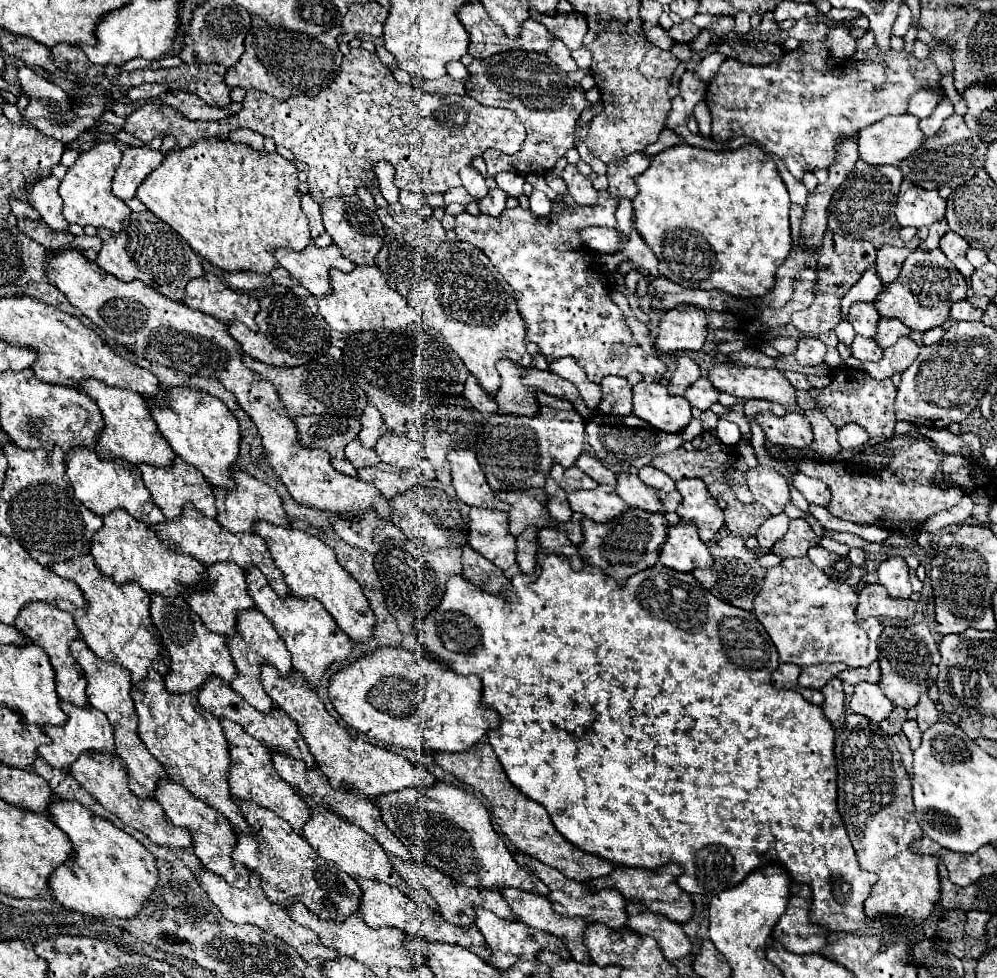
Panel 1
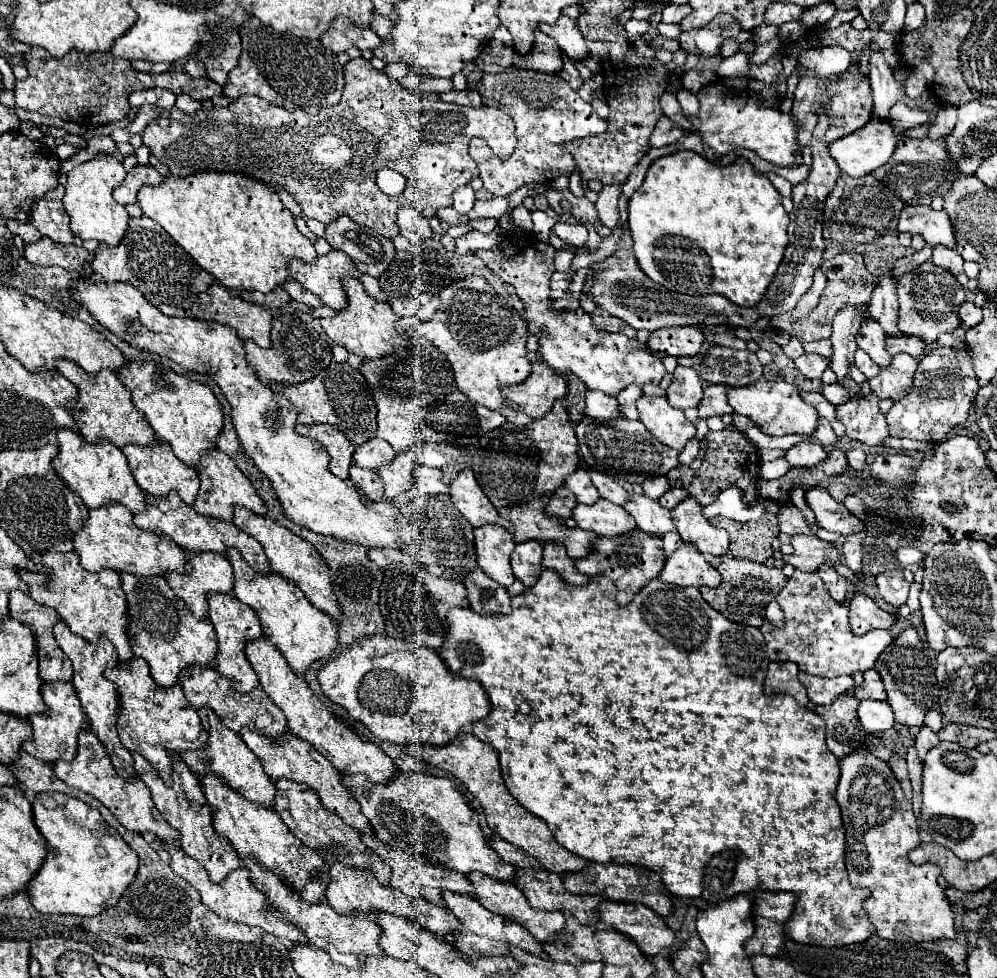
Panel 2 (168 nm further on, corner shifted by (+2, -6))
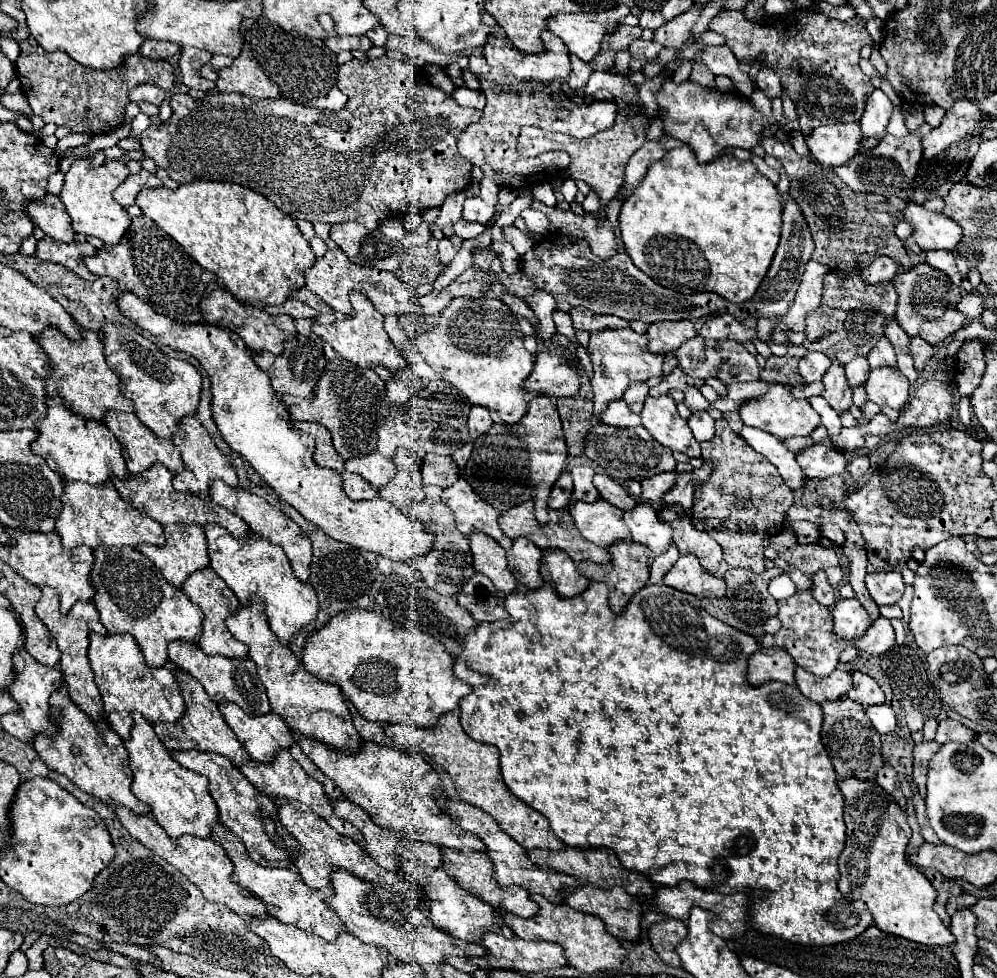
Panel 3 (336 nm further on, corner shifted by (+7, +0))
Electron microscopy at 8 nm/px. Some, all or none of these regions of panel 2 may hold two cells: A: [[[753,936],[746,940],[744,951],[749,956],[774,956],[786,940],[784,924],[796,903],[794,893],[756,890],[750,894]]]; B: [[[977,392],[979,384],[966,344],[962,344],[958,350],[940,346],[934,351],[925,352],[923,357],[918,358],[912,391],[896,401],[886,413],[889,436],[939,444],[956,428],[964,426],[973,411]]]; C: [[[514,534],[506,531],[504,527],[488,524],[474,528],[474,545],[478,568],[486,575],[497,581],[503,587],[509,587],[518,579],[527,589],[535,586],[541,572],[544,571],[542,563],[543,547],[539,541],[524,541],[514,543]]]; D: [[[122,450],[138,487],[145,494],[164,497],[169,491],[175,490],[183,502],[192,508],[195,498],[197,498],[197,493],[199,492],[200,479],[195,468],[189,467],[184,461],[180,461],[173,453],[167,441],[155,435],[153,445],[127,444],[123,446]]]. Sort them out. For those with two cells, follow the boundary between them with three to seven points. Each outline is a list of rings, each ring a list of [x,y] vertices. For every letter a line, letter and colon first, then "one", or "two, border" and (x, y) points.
A: one
B: one
C: two, border (516, 543), (509, 556), (509, 564), (516, 578)
D: one

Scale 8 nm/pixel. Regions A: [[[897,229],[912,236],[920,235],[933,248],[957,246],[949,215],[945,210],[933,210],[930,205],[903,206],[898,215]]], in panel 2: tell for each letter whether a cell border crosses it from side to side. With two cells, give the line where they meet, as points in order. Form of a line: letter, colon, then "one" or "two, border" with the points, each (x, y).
A: one

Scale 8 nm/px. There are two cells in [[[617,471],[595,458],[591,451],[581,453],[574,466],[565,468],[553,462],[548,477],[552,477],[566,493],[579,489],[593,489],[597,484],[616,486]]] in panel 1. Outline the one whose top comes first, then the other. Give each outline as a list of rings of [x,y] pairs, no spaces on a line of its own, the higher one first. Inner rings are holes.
[[[589,450],[579,455],[577,461],[574,463],[574,467],[583,471],[586,475],[589,475],[597,484],[616,486],[617,471],[606,467],[606,465],[604,465],[599,458],[595,458]]]
[[[553,462],[548,477],[557,481],[557,484],[568,494],[579,489],[593,489],[597,485],[596,481],[580,469],[574,466],[565,468],[556,462]]]

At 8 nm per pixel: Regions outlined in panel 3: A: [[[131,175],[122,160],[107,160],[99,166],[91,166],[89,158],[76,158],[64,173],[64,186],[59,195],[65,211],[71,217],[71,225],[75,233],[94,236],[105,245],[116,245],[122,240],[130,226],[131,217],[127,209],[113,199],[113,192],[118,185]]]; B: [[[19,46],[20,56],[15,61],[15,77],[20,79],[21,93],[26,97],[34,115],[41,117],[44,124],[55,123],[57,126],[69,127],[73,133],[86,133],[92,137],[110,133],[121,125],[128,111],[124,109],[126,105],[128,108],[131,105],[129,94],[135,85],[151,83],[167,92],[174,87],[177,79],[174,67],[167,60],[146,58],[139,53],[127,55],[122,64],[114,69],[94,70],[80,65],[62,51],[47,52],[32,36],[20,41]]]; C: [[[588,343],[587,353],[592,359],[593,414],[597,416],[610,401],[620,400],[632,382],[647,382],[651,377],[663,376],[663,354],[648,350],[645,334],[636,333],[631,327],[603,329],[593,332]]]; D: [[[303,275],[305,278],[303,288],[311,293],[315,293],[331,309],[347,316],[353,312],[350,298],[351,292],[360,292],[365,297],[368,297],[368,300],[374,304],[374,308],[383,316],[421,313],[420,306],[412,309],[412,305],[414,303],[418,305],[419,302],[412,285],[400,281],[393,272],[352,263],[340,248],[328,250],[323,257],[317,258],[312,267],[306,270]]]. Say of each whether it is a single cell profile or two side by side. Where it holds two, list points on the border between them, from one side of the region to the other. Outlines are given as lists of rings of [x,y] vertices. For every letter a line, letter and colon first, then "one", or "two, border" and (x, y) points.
A: one
B: one
C: one
D: one

